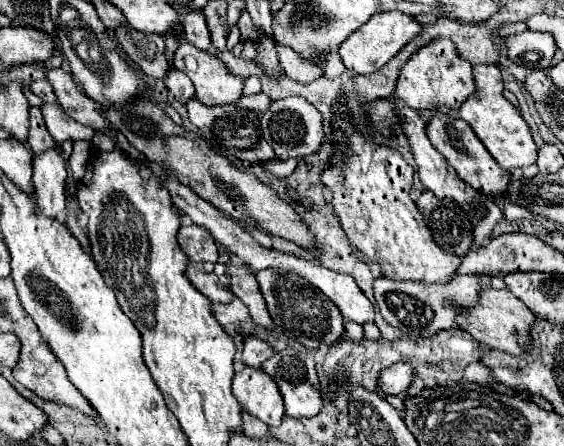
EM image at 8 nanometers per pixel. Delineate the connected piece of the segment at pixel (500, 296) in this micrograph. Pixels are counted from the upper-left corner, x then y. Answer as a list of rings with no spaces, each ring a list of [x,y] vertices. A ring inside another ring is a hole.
[[[485,288],[485,292],[481,292],[481,306],[461,312],[461,316],[455,322],[459,324],[459,328],[469,332],[479,344],[507,352],[511,356],[519,356],[531,344],[531,328],[535,320],[537,320],[535,314],[521,300],[517,300],[507,288],[503,290]]]

